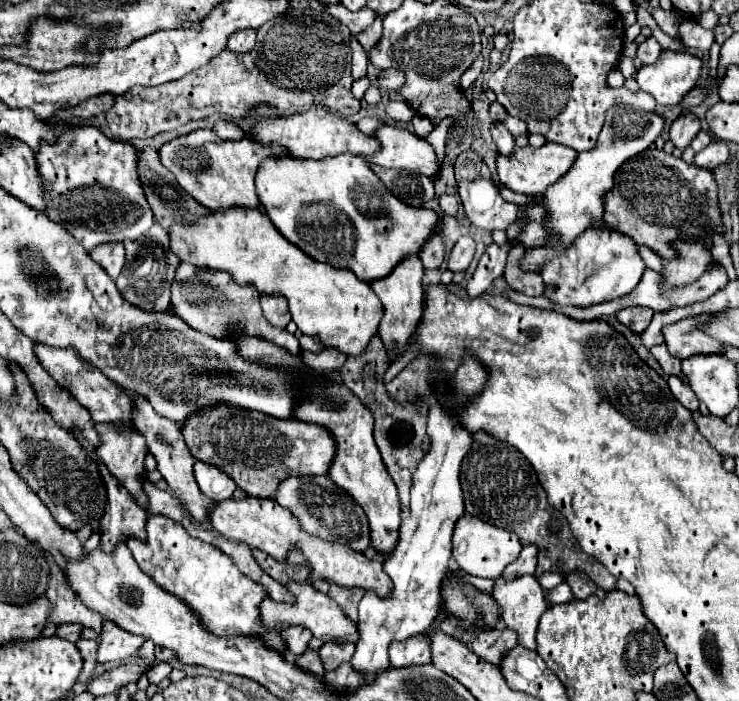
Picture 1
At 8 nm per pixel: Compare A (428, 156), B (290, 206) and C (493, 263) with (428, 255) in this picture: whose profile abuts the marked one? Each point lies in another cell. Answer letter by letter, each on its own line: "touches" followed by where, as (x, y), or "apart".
A: apart
B: touches (427, 241)
C: apart

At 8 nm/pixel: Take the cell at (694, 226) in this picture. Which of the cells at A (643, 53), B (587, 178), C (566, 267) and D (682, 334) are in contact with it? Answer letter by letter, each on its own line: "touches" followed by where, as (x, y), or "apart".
A: apart
B: touches (613, 180)
C: touches (624, 234)
D: apart

